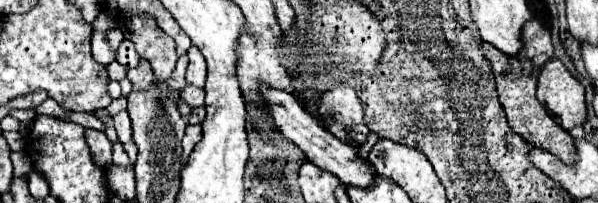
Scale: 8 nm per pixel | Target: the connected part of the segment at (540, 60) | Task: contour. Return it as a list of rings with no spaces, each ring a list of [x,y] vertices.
[[[530,20],[524,26],[524,46],[516,56],[506,56],[500,50],[496,50],[490,44],[482,44],[484,56],[490,60],[494,76],[496,76],[496,86],[498,86],[498,98],[500,104],[506,112],[506,118],[510,122],[510,128],[520,134],[528,144],[534,148],[542,148],[550,154],[556,154],[564,162],[576,162],[576,144],[570,132],[564,132],[548,114],[546,108],[536,98],[536,78],[540,74],[540,68],[544,62],[554,58],[554,46],[550,40],[550,30],[544,28],[538,20]]]

